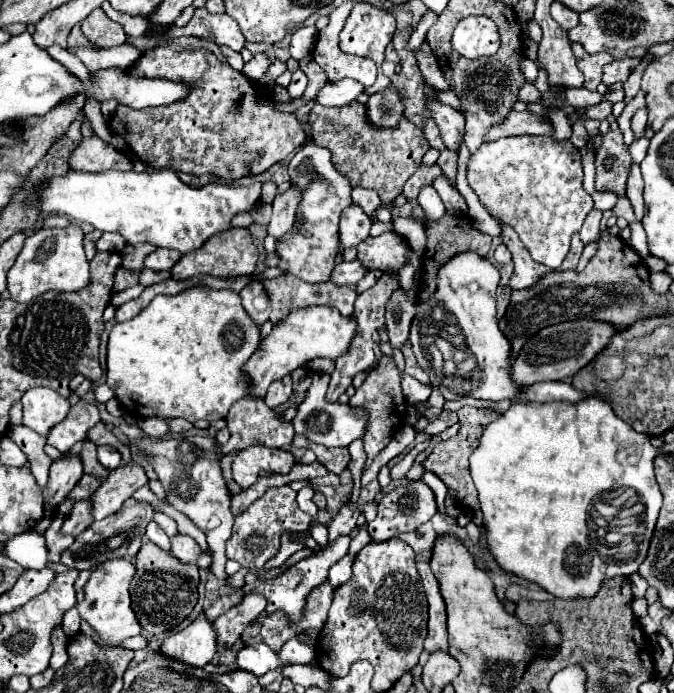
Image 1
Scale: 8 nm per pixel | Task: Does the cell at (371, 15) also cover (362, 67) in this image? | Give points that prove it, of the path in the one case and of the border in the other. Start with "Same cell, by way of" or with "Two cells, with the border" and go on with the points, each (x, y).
Two cells, with the border (355, 2), (349, 18), (346, 20), (344, 29), (340, 32), (340, 48), (346, 54), (372, 58), (373, 61), (376, 61), (377, 67), (380, 68)

